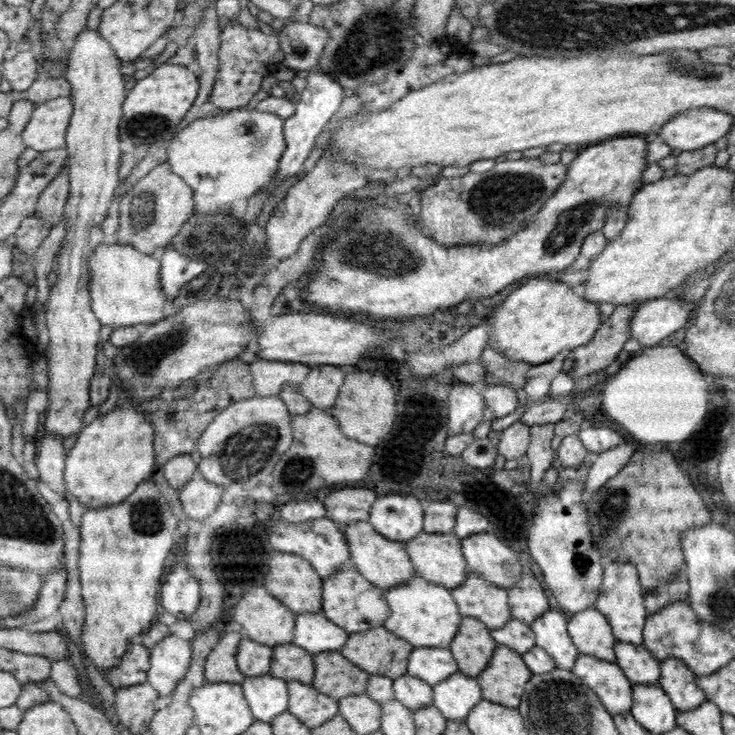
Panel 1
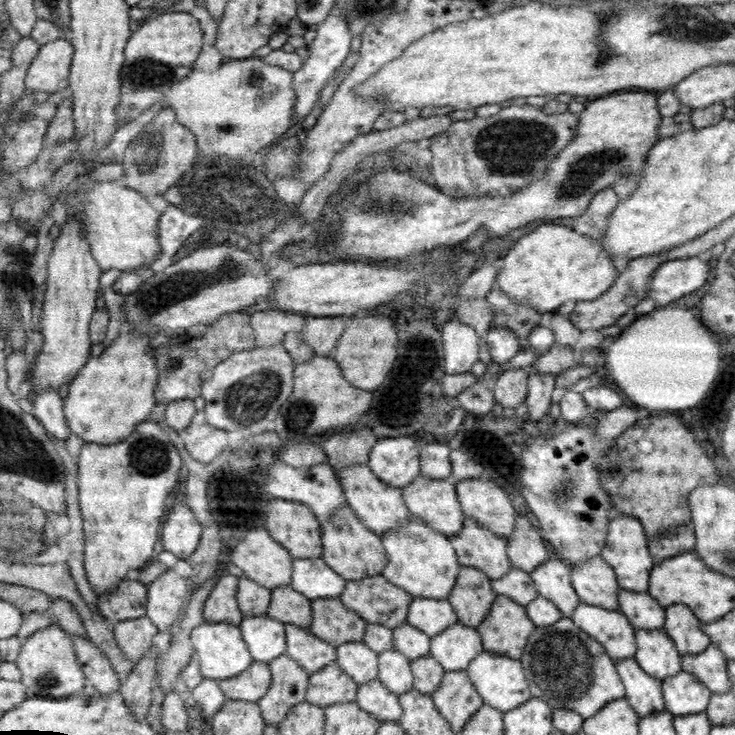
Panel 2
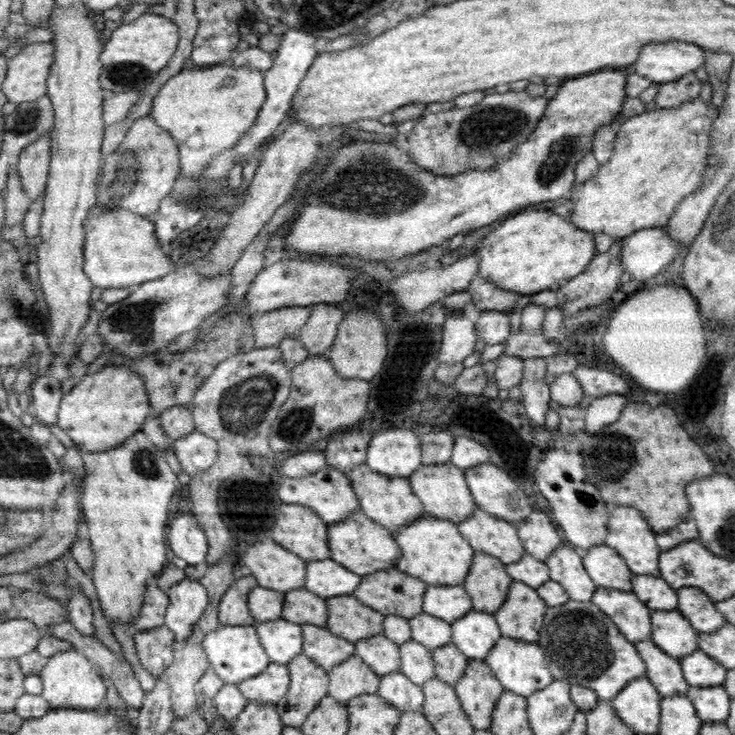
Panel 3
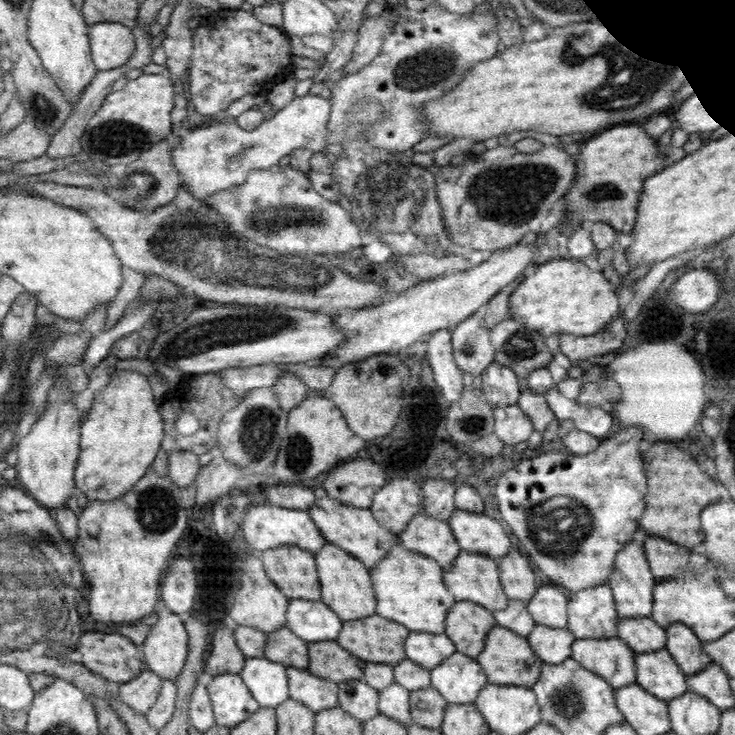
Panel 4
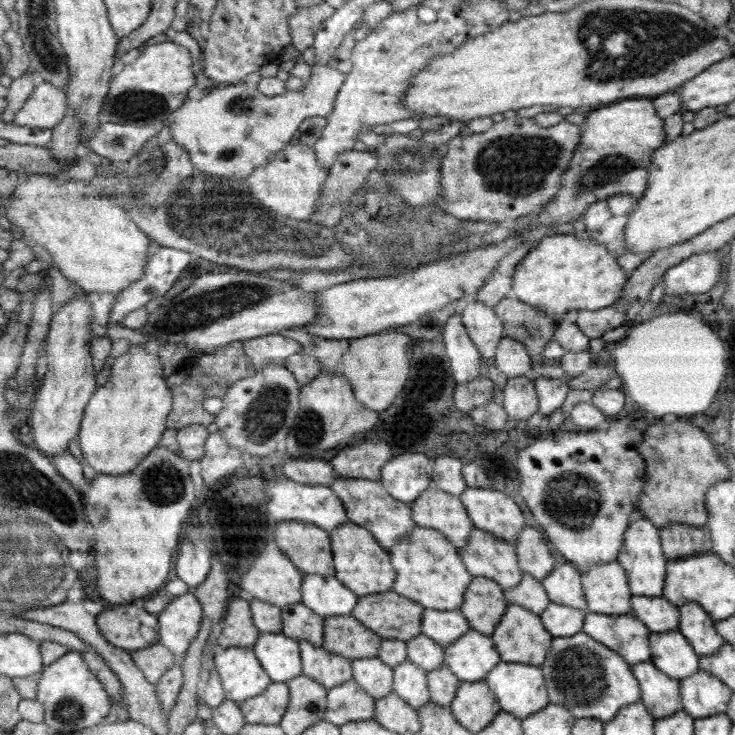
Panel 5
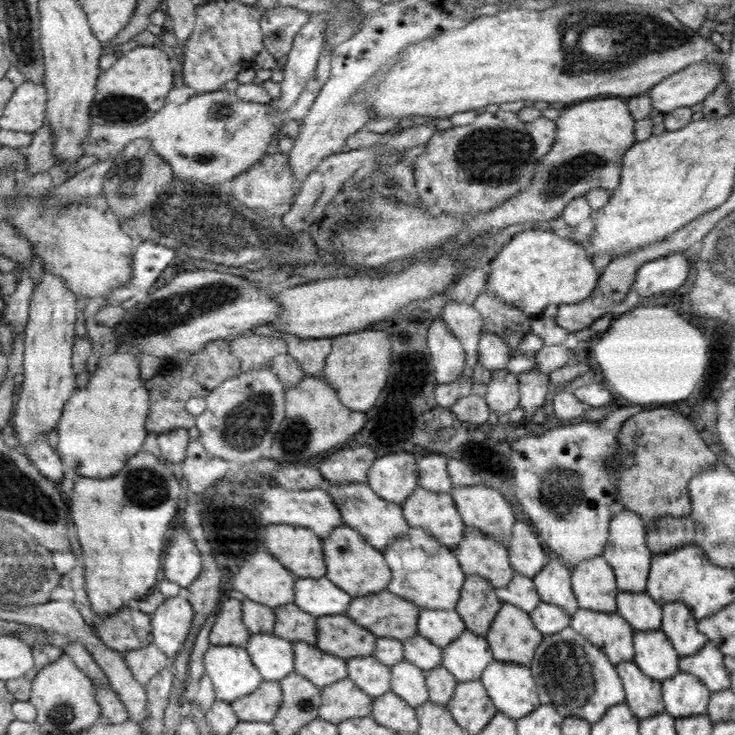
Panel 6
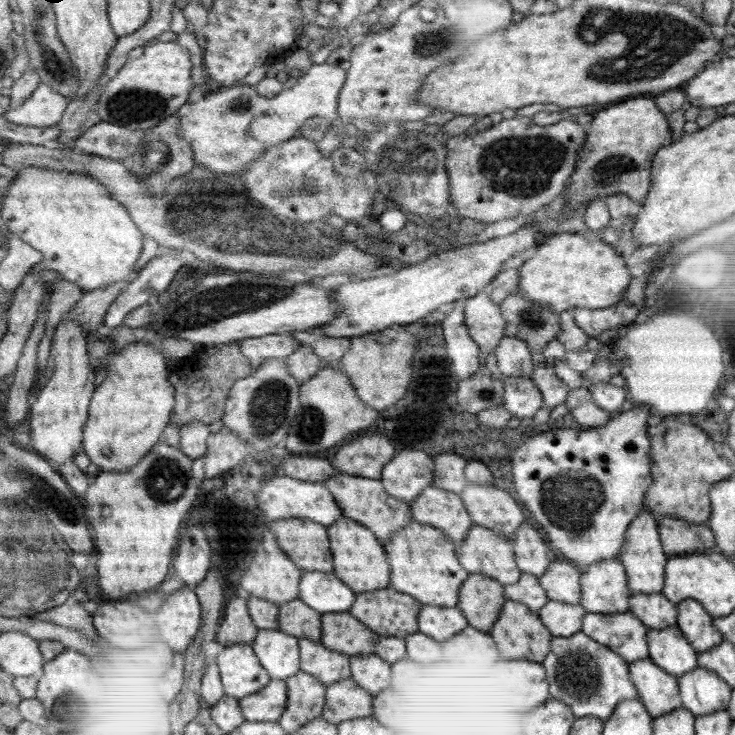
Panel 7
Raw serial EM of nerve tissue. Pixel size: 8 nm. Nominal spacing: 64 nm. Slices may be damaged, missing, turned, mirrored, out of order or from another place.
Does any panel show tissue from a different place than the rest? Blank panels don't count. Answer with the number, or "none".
none

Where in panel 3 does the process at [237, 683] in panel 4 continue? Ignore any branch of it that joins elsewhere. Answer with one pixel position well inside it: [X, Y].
[235, 653]

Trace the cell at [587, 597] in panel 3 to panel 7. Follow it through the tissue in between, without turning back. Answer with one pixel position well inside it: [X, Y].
[562, 581]

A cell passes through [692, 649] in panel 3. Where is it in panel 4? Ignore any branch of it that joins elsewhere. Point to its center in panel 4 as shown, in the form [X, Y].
[658, 672]

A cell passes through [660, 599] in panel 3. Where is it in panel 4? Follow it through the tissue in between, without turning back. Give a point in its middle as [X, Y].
[642, 635]

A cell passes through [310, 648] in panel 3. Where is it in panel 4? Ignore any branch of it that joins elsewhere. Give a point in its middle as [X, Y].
[320, 694]

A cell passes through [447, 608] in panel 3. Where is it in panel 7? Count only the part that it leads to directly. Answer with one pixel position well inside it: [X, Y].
[441, 624]

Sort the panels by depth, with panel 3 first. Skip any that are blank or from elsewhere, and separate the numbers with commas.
3, 1, 2, 6, 5, 7, 4

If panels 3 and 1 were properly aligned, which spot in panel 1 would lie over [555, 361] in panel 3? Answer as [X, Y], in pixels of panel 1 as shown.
[558, 427]

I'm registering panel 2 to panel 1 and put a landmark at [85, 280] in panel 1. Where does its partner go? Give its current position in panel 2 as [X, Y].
[87, 227]

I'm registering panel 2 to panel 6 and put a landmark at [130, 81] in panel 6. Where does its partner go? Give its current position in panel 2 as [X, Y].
[159, 45]

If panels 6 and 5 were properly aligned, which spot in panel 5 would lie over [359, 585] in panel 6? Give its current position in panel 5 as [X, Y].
[367, 588]

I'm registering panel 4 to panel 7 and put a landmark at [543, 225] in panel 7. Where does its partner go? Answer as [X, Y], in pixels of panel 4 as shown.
[528, 254]

